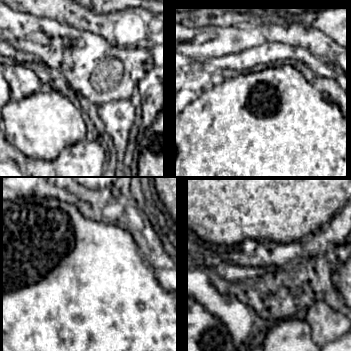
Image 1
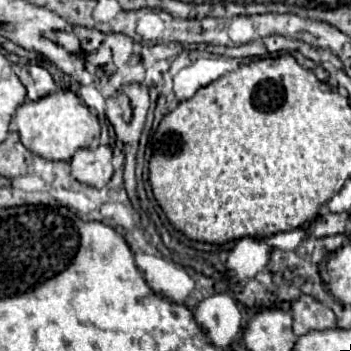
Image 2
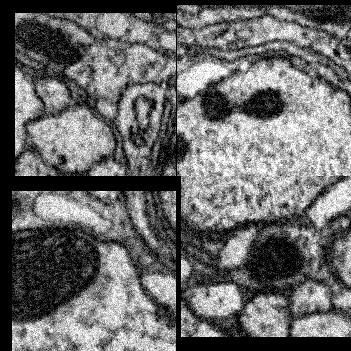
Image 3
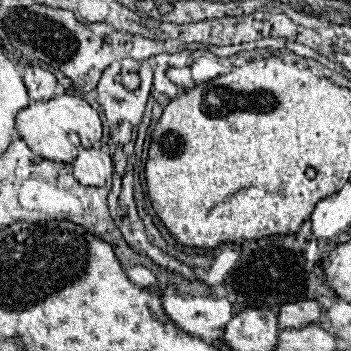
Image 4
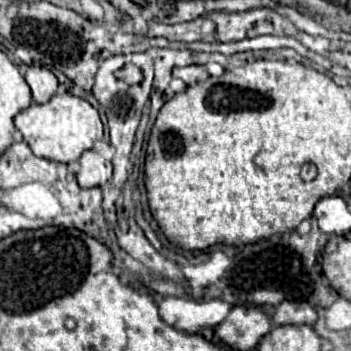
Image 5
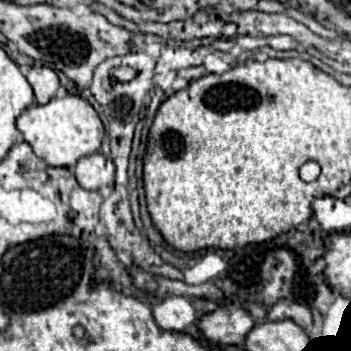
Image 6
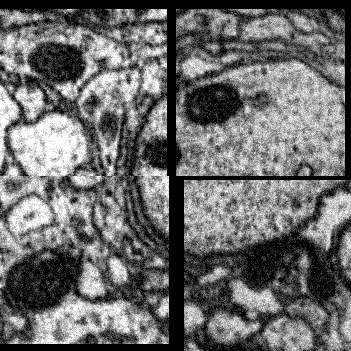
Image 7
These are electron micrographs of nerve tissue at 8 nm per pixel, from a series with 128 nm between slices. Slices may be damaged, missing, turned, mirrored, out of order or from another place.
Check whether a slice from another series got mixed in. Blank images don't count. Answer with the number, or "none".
none

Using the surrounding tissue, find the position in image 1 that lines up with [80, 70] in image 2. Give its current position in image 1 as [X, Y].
[67, 70]

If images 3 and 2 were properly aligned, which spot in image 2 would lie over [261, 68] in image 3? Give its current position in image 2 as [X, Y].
[260, 64]

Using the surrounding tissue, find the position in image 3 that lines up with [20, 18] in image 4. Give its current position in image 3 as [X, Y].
[34, 30]

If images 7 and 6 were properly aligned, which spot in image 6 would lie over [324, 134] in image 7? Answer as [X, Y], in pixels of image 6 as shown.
[333, 135]

